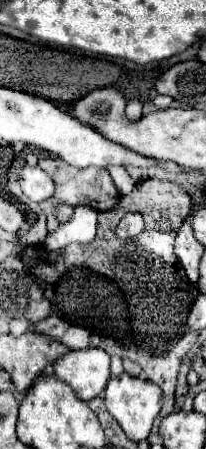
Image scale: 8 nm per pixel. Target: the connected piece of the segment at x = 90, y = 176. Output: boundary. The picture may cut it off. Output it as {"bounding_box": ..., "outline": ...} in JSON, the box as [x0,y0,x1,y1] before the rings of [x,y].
{"bounding_box":[39,158,119,232],"outline":[[[41,158],[39,160],[39,166],[53,178],[55,182],[55,194],[47,200],[47,202],[41,202],[41,210],[45,212],[47,216],[47,226],[49,226],[49,232],[55,230],[55,226],[59,224],[59,220],[55,218],[55,210],[57,206],[61,204],[67,204],[69,202],[89,202],[93,208],[113,208],[119,200],[119,192],[109,176],[109,172],[105,168],[97,168],[97,166],[89,166],[89,168],[83,168],[83,170],[75,170],[73,166],[67,166],[67,162],[63,162],[61,158]]]}

